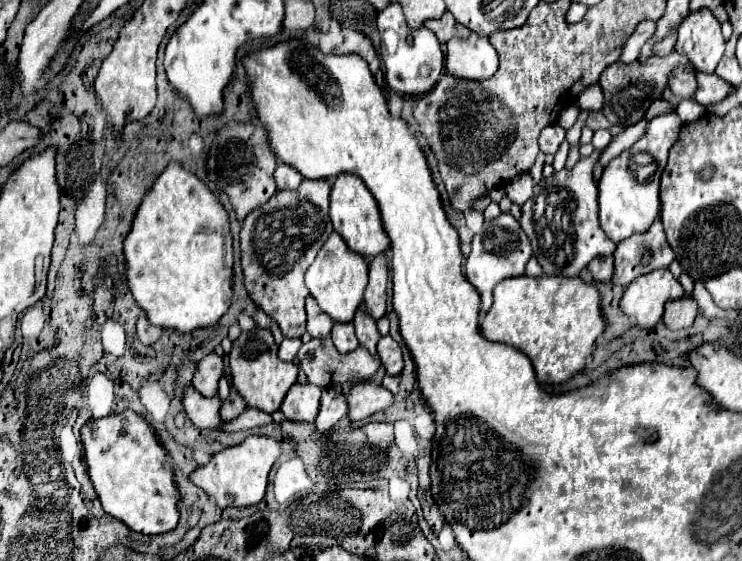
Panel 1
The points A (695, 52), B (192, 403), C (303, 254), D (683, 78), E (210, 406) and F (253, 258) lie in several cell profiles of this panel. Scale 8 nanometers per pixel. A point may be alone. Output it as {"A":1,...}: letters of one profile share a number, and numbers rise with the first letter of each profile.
{"A":1,"B":2,"C":3,"D":4,"E":2,"F":3}

